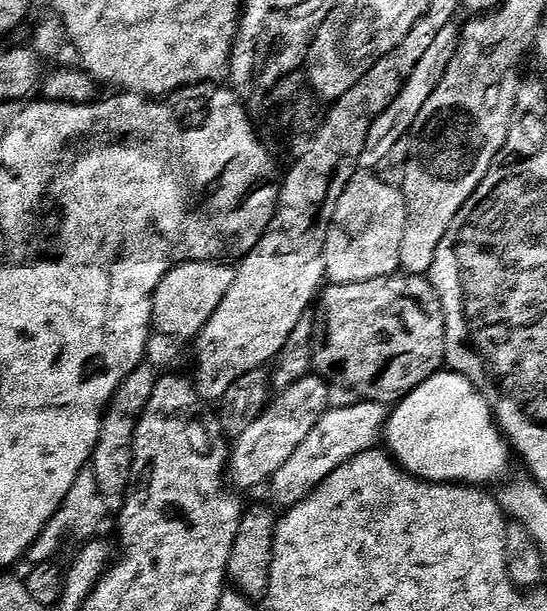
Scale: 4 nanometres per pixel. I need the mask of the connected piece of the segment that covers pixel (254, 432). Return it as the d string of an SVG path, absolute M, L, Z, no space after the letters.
M305 375L300 381L281 388L262 415L233 440L228 455L228 479L239 492L250 491L261 483L269 484L273 480L280 465L296 453L296 445L304 442L304 437L316 429L316 421L320 421L323 413L330 410L330 390L331 384L321 375Z

